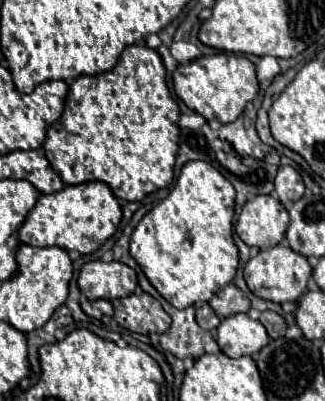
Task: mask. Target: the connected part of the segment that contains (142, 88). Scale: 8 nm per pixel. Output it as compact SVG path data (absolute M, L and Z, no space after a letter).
M127 46L119 64L101 76L79 76L67 94L63 116L51 124L43 144L47 160L65 184L103 180L121 200L143 200L147 194L167 188L173 182L173 166L179 150L179 106L165 84L165 66L157 50L147 46Z

